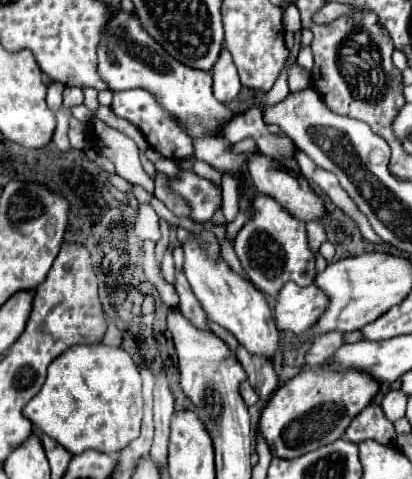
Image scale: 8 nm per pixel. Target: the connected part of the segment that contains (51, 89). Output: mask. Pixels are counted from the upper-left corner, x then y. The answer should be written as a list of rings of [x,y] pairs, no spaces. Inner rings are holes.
[[[52,81],[52,83],[48,85],[48,107],[50,107],[52,111],[60,107],[64,87],[66,87],[66,85],[64,85],[64,83],[60,83],[60,81]]]

